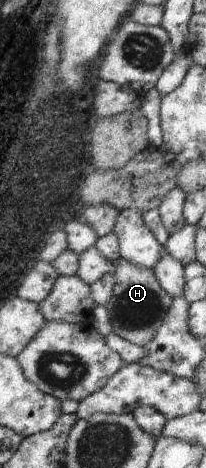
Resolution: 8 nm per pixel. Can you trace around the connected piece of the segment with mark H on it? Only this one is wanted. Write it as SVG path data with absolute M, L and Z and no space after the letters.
M125 258L115 264L113 272L116 277L112 298L106 303L110 317L112 332L129 343L144 347L162 327L168 307L171 307L172 297L161 287L153 270L135 265Z

